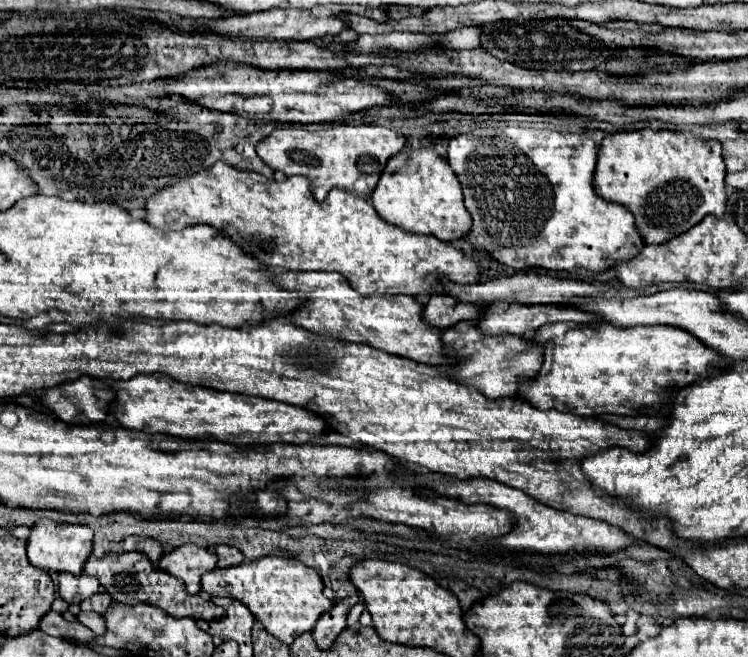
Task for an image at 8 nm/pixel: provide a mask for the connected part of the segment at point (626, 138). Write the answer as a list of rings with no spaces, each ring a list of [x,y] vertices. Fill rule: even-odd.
[[[672,130],[614,132],[602,140],[594,190],[608,202],[626,206],[638,224],[646,244],[662,244],[678,236],[706,216],[724,216],[726,166],[718,140],[684,138]]]

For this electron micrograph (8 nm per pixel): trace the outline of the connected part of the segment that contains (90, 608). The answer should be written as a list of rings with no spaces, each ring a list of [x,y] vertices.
[[[98,592],[98,594],[94,594],[92,598],[84,600],[84,602],[80,604],[80,608],[82,608],[84,612],[104,614],[104,612],[110,608],[110,604],[112,604],[112,598],[110,598],[106,592]]]

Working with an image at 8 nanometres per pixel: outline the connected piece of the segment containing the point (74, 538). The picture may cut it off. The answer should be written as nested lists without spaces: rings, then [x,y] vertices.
[[[40,520],[32,526],[32,534],[26,542],[28,546],[28,560],[32,566],[40,570],[54,570],[54,572],[70,572],[80,576],[84,572],[84,564],[92,554],[92,530],[80,524],[58,524],[52,520]]]

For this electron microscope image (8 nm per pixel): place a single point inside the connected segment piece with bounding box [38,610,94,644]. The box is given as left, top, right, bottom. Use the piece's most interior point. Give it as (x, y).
(53, 624)

